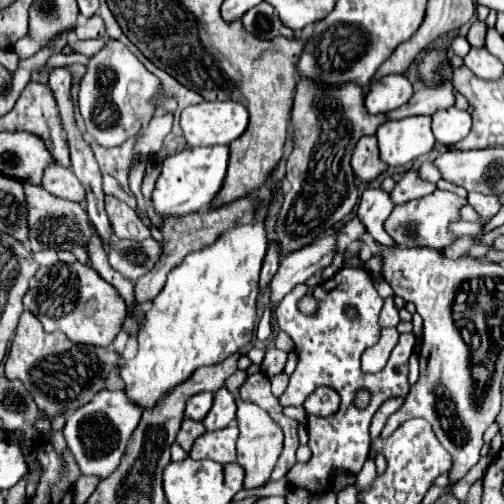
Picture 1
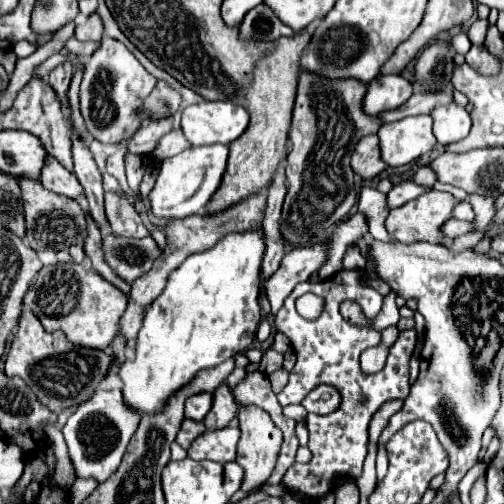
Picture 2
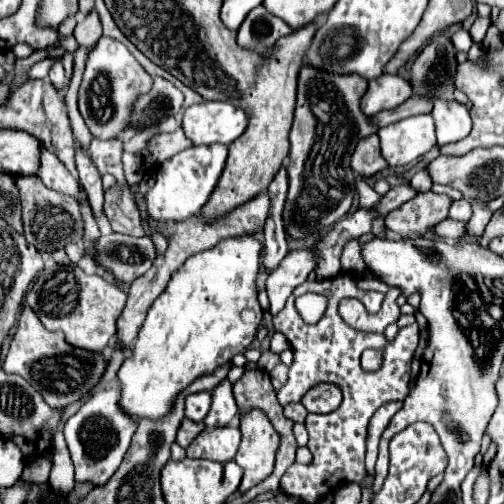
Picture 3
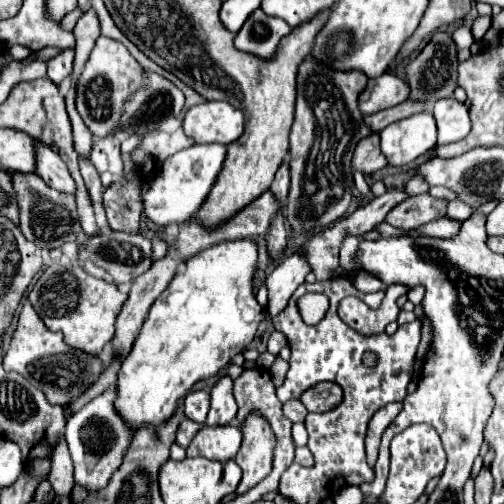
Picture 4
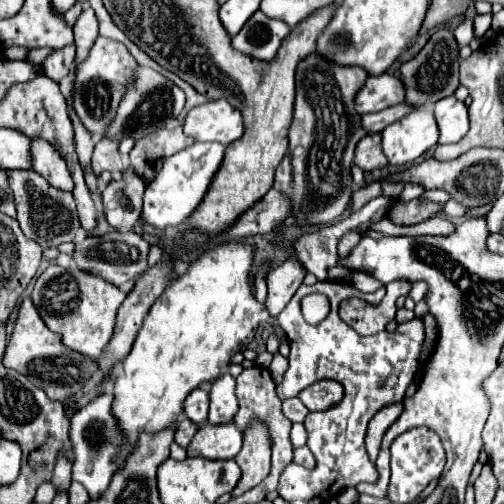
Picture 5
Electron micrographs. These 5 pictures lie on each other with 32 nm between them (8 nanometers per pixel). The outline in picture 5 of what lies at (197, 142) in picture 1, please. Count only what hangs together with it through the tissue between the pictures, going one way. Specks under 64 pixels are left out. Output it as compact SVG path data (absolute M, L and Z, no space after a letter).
M224 98L210 100L186 114L184 134L196 142L232 144L242 136L242 114Z

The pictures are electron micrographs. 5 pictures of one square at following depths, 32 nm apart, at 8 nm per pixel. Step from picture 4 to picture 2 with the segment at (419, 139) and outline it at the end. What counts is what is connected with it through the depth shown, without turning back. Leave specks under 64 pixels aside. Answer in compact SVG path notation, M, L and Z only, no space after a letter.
M412 116L392 124L382 124L378 130L382 160L388 166L404 166L430 152L436 144L430 116Z

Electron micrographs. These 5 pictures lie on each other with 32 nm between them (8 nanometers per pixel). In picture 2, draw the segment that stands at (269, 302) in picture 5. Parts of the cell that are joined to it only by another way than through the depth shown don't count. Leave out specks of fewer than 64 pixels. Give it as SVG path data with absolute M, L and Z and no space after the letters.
M328 240L306 248L294 248L284 254L280 268L266 282L266 296L272 306L272 314L280 310L284 298L294 290L296 284L306 282L318 268L328 260Z

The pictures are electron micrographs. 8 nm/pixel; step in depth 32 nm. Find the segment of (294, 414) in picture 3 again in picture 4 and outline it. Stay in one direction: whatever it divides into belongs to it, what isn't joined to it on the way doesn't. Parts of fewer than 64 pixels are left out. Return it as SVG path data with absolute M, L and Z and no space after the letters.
M290 400L284 404L284 416L292 422L304 422L308 410L302 406L300 400Z

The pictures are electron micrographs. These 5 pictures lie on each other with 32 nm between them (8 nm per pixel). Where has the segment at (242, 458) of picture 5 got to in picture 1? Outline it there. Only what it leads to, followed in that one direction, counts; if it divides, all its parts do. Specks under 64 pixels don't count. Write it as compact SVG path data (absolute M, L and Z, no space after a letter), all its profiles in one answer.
M238 370L234 376L230 376L226 380L226 388L230 390L230 394L234 394L236 398L236 406L238 406L238 412L236 412L236 422L238 422L238 464L246 470L246 478L244 478L244 488L246 490L252 490L252 488L258 488L262 484L266 484L270 480L270 474L274 470L274 464L282 452L282 442L284 442L284 434L282 434L282 428L262 410L258 408L256 404L252 402L246 402L246 400L240 400L240 384L244 384L244 380L248 378L247 372Z

